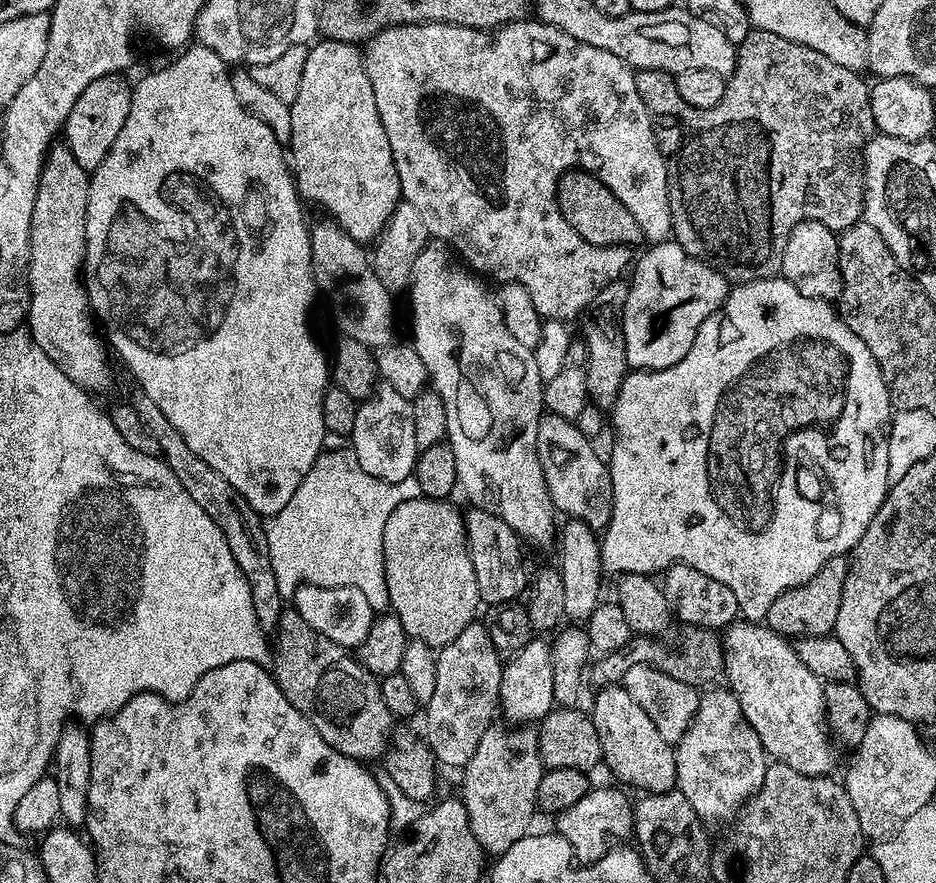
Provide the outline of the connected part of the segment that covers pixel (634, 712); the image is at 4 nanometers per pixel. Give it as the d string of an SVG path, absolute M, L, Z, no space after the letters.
M620 684L601 687L596 694L590 715L594 730L598 730L603 767L608 767L621 780L621 785L629 784L624 785L629 789L641 788L639 791L644 794L671 793L676 788L673 745L668 744L662 734L658 734L646 710L642 710L642 706L638 706L638 702L634 702L634 698L630 698L628 691Z

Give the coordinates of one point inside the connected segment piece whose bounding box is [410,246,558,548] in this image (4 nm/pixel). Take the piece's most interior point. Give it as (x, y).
(489, 383)

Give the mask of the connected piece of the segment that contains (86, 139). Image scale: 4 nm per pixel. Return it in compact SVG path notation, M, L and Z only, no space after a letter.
M113 74L90 82L90 86L82 90L78 102L74 102L74 110L70 110L62 129L63 143L67 144L70 154L74 154L74 162L90 174L102 166L106 154L110 154L110 146L114 146L114 138L118 138L118 130L122 130L126 122L126 114L130 114L132 88L124 78Z

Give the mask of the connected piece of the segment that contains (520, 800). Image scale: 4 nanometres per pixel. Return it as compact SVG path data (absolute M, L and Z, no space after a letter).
M500 722L493 723L492 727L486 730L486 734L482 734L482 742L478 742L478 750L474 750L474 758L470 758L470 762L462 769L464 777L460 780L458 798L466 808L474 838L478 838L478 842L489 857L500 856L506 850L510 850L514 842L529 835L531 828L528 827L532 824L532 815L537 815L538 782L542 782L546 769L538 750L536 734L537 729L532 726L505 726Z

